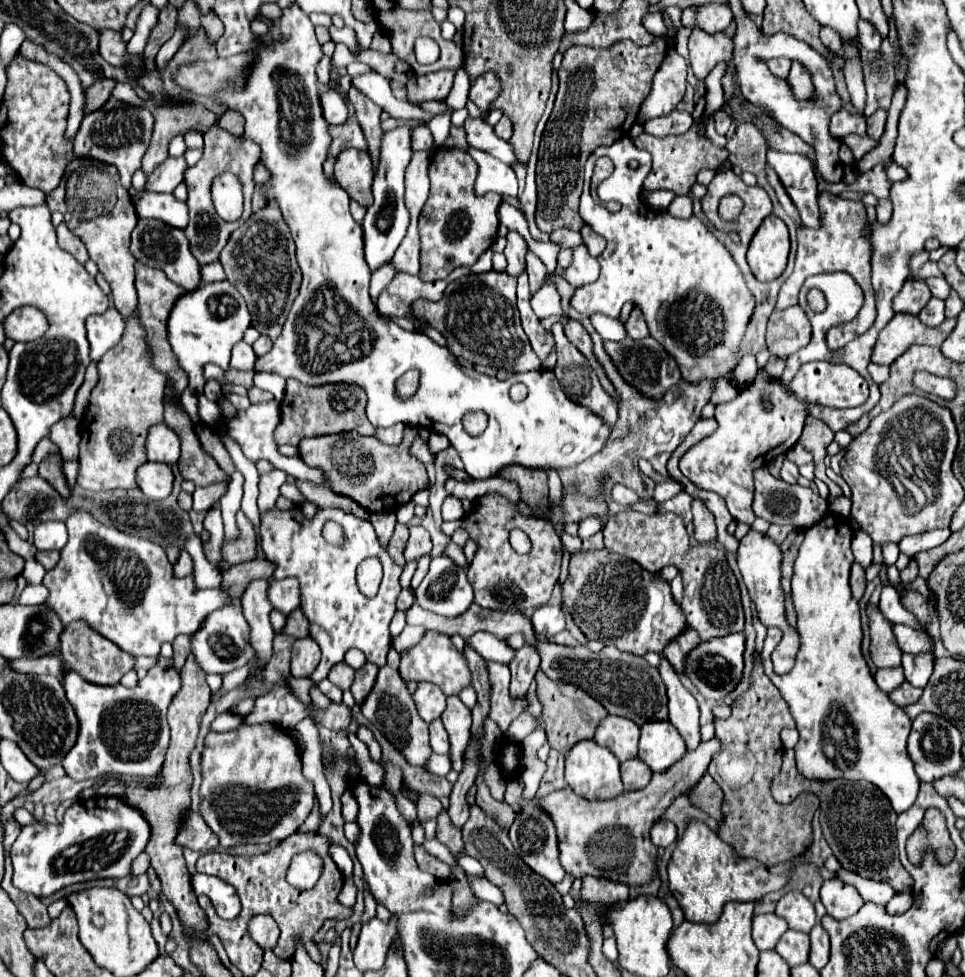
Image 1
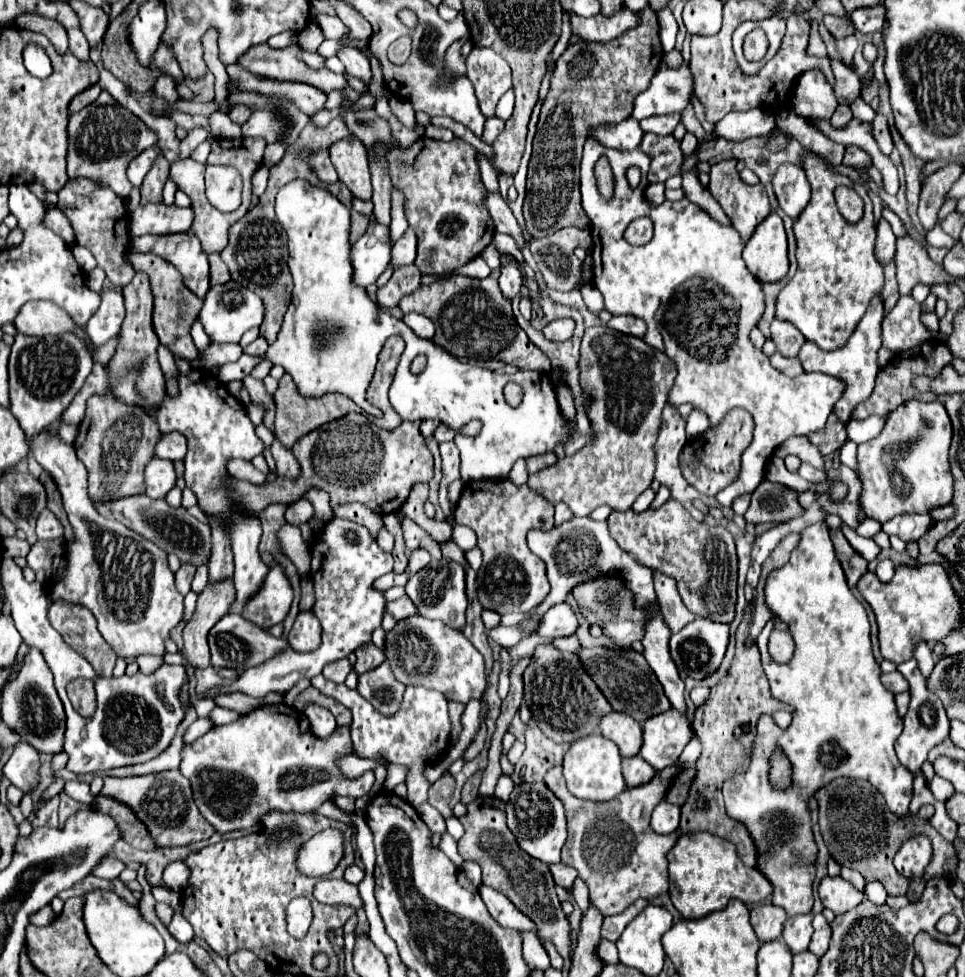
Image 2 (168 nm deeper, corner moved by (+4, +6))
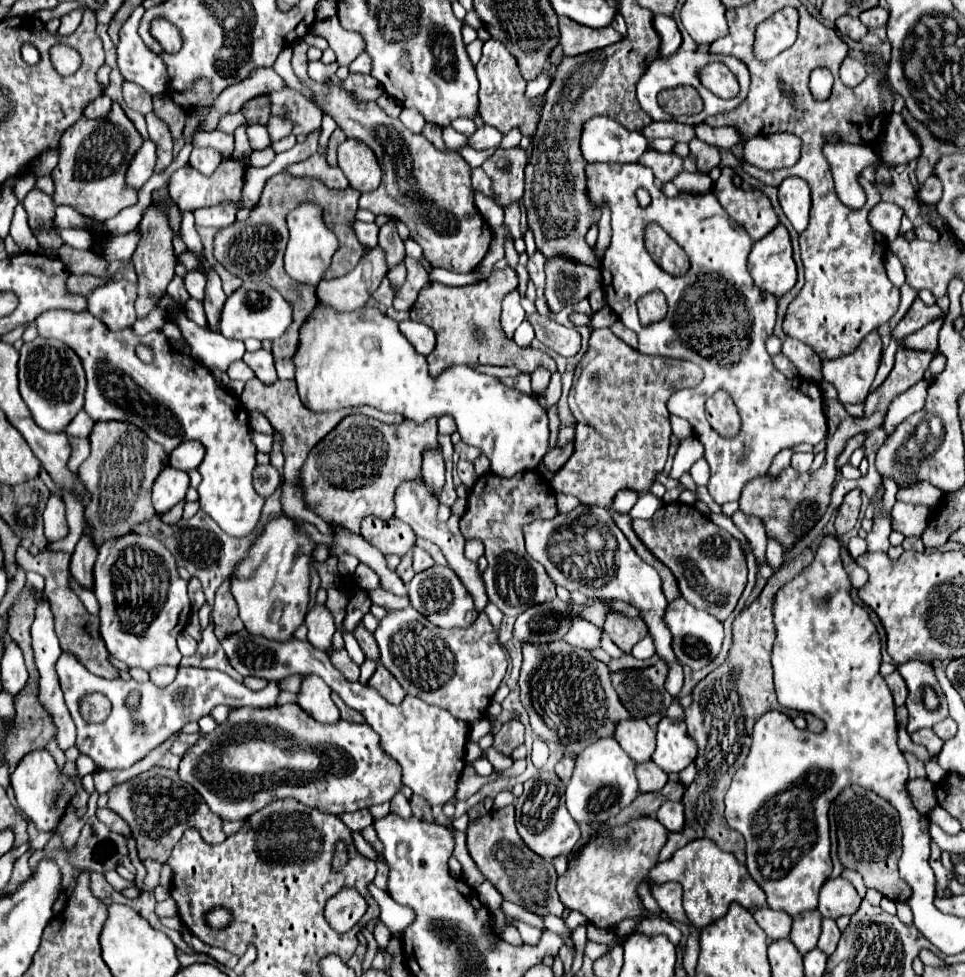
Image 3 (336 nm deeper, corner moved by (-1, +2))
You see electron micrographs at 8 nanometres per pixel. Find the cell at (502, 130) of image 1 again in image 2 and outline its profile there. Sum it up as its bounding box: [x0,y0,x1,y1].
[480,118,504,144]

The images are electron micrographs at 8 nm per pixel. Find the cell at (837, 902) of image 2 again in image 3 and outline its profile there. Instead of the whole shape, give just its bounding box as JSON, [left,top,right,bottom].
[819,878,861,918]

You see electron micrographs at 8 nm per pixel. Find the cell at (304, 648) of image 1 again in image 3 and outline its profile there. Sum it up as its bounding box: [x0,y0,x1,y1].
[305,606,335,650]

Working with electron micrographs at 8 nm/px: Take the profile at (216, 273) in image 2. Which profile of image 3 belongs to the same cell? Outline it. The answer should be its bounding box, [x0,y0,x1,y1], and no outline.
[215,262,243,296]

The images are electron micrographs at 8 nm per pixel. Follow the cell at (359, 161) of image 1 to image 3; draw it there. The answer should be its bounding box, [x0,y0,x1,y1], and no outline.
[337,138,381,192]

